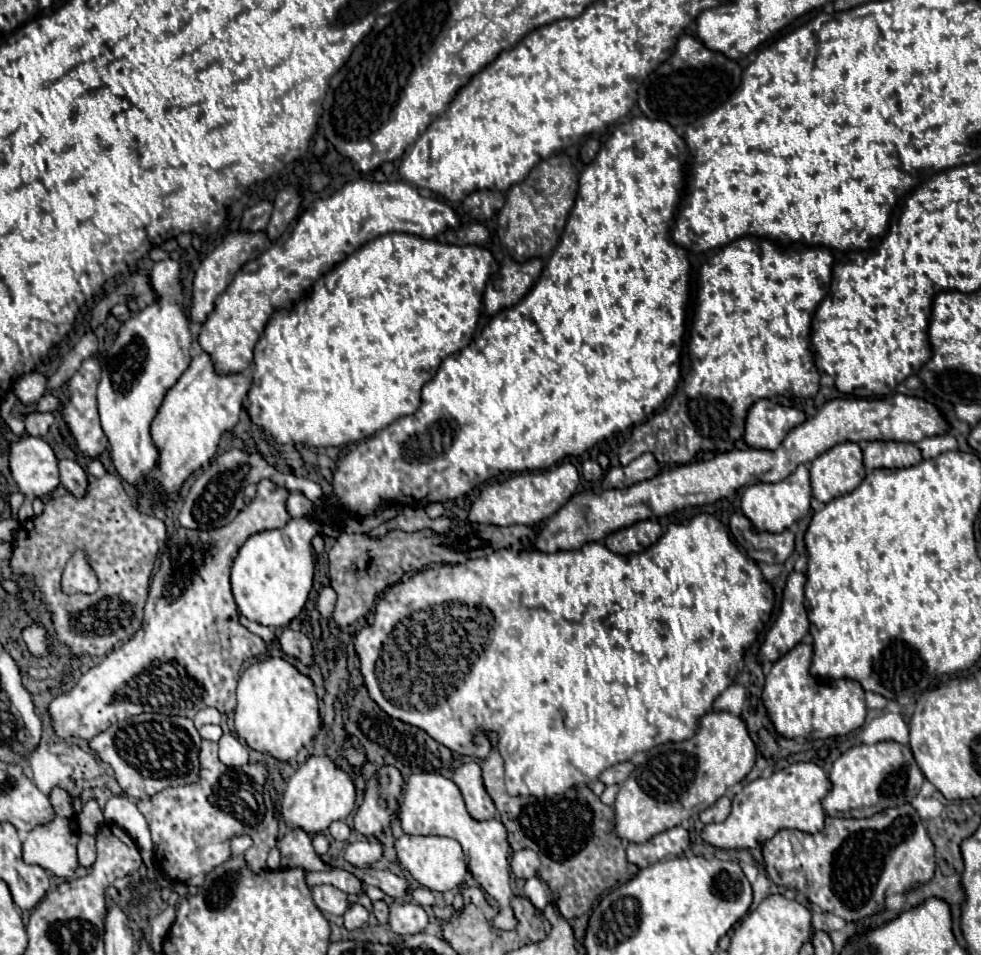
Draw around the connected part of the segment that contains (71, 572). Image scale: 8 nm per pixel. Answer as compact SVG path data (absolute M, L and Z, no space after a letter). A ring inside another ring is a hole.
M75 552L63 572L63 592L65 594L75 594L75 592L91 594L95 590L97 590L95 572L91 570L87 558L81 556L79 552ZM85 572L87 572L87 576L85 576Z

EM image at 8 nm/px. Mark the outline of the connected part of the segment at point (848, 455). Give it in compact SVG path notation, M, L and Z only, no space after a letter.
M843 442L817 456L811 466L813 496L821 502L829 502L837 496L849 494L863 482L865 466L863 452L857 442Z

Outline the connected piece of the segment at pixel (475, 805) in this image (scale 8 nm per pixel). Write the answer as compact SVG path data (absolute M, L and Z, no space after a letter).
M477 762L461 764L453 774L453 782L463 792L467 810L475 820L489 820L497 816L497 808L483 786L481 768Z

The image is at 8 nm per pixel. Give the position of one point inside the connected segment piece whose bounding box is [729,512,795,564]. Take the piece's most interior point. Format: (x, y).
(770, 548)

